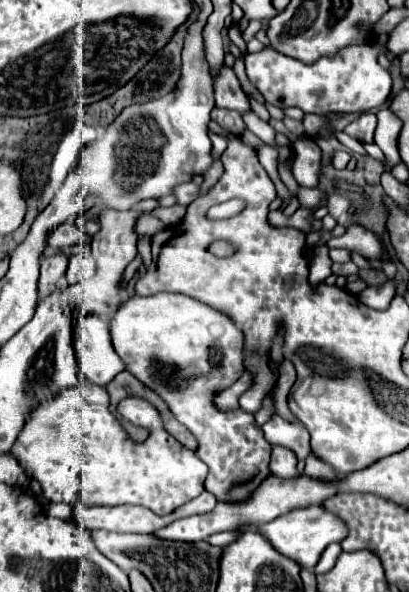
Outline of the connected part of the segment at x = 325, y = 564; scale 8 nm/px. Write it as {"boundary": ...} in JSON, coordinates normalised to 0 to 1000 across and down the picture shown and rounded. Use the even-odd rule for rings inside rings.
{"boundary":[[[831,917],[802,921],[802,924],[797,924],[797,931],[787,934],[787,941],[782,941],[778,954],[768,958],[768,965],[773,965],[773,968],[797,968],[797,965],[807,965],[807,961],[817,958],[817,951],[822,951],[822,944],[826,944],[826,938],[831,938],[831,934],[836,934]]]}

